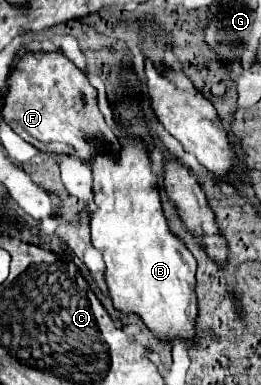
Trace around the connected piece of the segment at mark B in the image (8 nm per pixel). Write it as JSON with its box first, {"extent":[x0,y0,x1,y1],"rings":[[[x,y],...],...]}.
{"extent":[91,137,197,345],"rings":[[[123,137],[123,147],[119,157],[113,155],[99,155],[91,163],[93,177],[95,177],[95,215],[91,217],[91,243],[103,255],[105,261],[105,281],[109,295],[113,299],[115,309],[129,317],[139,317],[145,327],[163,343],[173,345],[175,339],[185,343],[193,343],[197,339],[195,323],[197,323],[197,295],[195,295],[195,257],[183,245],[179,237],[169,231],[167,219],[161,209],[159,191],[153,187],[157,179],[151,171],[151,159],[147,149],[137,139]]]}

